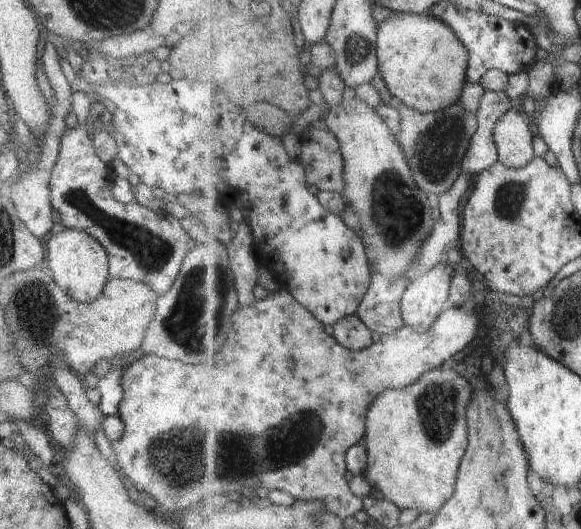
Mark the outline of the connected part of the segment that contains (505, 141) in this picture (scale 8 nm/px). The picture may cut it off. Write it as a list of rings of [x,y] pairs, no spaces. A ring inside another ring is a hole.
[[[511,108],[494,127],[497,156],[507,167],[524,168],[537,156],[531,118],[521,108]]]

